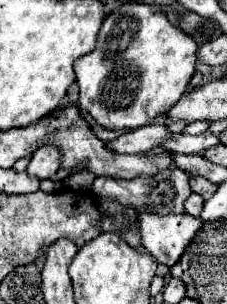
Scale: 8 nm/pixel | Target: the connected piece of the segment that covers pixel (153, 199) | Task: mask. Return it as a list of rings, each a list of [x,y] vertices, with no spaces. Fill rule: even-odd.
[[[172,167],[164,173],[154,175],[152,179],[124,181],[124,179],[112,179],[112,177],[98,177],[92,183],[92,191],[100,199],[116,199],[116,201],[120,201],[128,207],[134,207],[136,211],[140,209],[140,213],[156,213],[156,215],[183,214],[185,213],[184,202],[188,199],[188,195],[192,193],[188,181],[190,181],[188,173],[184,173],[178,167]]]

